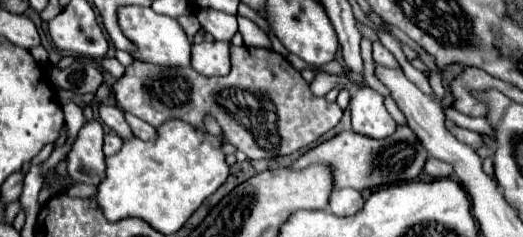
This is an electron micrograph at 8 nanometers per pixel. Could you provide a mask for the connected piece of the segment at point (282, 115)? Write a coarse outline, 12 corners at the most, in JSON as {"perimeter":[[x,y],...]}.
{"perimeter":[[272,49],[232,71],[134,61],[112,85],[154,127],[214,117],[248,159],[294,153],[338,125]]}

